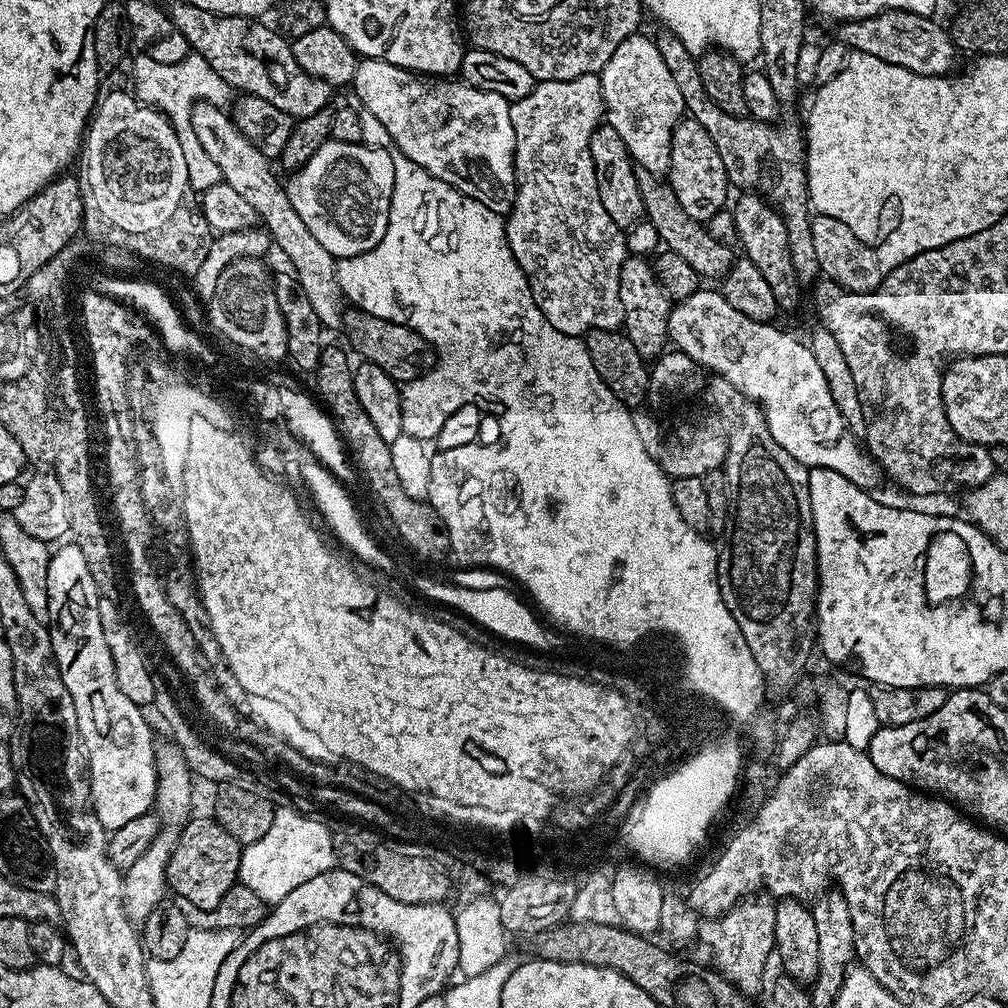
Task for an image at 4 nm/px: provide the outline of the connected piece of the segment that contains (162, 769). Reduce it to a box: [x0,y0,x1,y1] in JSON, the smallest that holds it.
[123,739,194,926]

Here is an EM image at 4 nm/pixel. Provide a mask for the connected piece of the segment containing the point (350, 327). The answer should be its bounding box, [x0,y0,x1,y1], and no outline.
[341,306,430,382]

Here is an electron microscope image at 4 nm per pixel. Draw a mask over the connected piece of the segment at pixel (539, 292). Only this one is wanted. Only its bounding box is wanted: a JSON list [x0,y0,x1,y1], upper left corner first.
[507,72,630,337]

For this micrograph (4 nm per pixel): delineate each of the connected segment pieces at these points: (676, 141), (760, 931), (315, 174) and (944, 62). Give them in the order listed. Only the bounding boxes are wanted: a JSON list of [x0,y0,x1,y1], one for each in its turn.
[[666,119,730,222],[698,894,776,998],[286,139,394,258],[835,12,958,76]]

